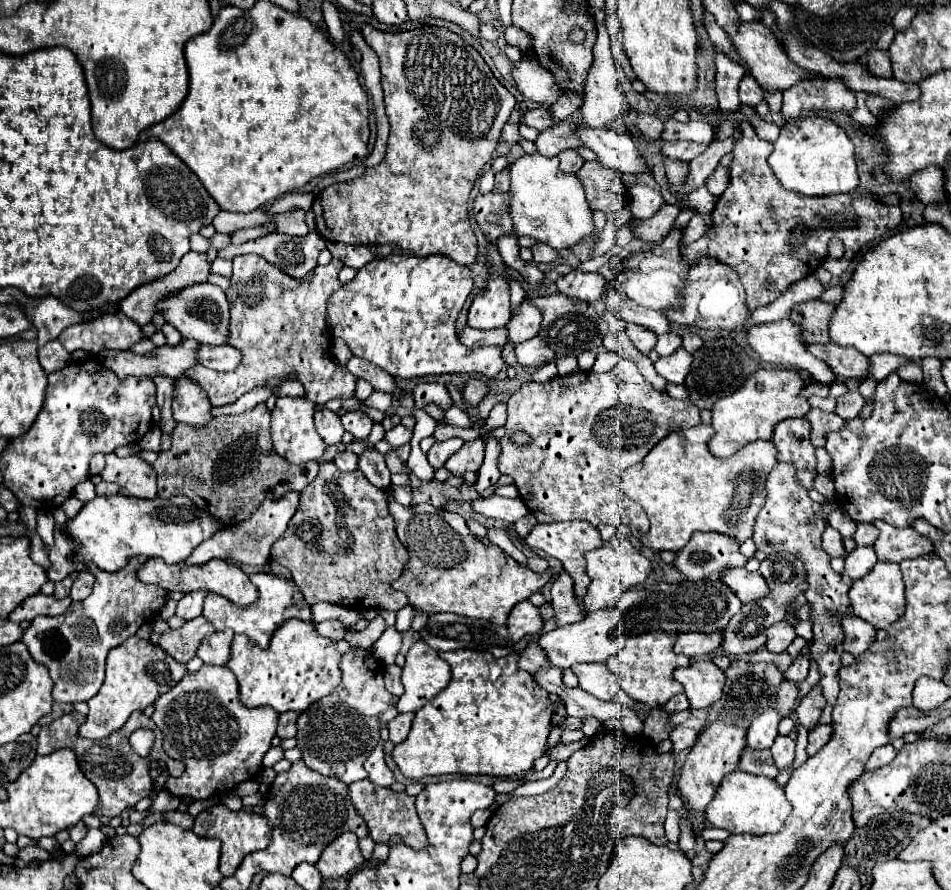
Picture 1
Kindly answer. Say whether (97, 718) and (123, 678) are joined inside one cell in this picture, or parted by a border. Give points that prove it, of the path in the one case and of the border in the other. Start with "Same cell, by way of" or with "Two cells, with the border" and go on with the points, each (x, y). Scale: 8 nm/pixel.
Same cell, by way of (107, 699)

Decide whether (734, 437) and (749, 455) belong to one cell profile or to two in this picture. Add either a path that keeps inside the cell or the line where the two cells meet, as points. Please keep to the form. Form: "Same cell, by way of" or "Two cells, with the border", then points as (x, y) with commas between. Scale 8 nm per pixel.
Two cells, with the border (712, 453), (714, 456), (724, 459), (733, 456), (738, 450), (747, 446), (750, 442), (754, 442), (754, 440), (771, 440)

